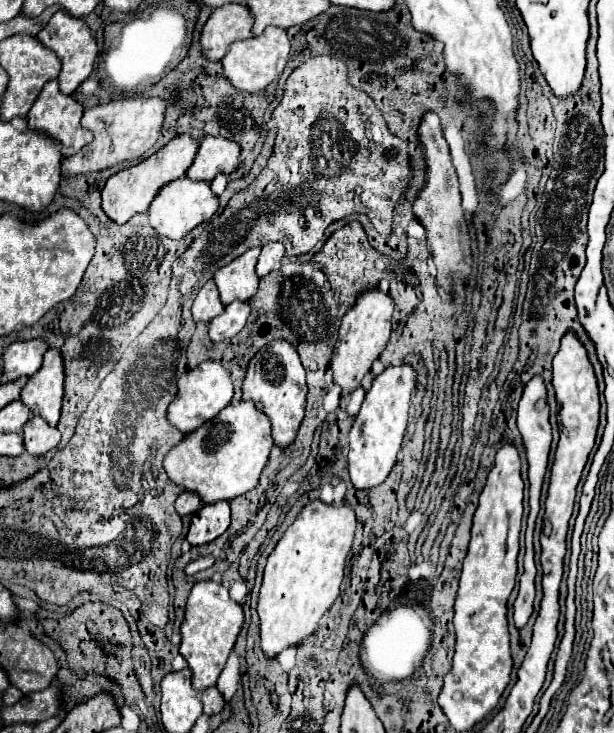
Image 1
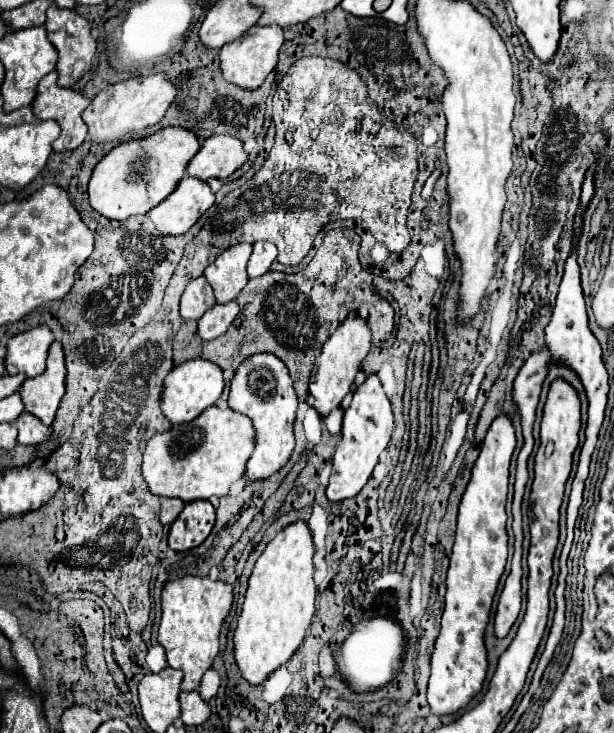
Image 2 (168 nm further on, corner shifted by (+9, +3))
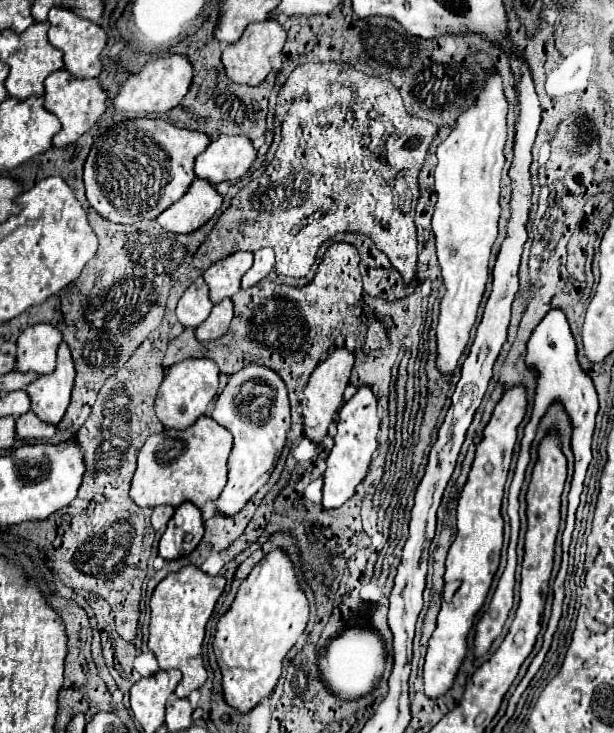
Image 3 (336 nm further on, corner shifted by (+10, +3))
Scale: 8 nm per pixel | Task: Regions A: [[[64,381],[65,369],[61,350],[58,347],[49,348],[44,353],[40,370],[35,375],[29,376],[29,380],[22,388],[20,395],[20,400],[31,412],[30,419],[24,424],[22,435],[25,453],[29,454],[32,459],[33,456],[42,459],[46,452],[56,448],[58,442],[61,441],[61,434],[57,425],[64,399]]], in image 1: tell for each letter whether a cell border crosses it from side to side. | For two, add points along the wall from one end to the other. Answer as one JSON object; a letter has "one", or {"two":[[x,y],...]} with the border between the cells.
{"A":{"two":[[31,415],[39,415],[50,425],[56,427]]}}

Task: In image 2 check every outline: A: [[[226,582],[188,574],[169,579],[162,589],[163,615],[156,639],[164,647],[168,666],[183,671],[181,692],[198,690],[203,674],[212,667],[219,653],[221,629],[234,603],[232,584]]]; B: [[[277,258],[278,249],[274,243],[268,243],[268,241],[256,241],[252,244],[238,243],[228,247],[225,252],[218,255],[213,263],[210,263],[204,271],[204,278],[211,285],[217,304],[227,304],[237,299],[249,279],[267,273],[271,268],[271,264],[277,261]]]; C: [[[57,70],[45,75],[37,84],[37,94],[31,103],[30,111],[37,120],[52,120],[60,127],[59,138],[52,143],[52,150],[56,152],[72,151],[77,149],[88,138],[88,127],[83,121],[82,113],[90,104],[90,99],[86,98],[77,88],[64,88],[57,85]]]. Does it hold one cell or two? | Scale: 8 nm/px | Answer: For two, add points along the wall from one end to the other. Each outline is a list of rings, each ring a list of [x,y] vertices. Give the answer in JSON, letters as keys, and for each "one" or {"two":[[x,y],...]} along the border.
{"A":"one","B":{"two":[[252,244],[251,253],[245,268],[249,278]]},"C":"one"}

